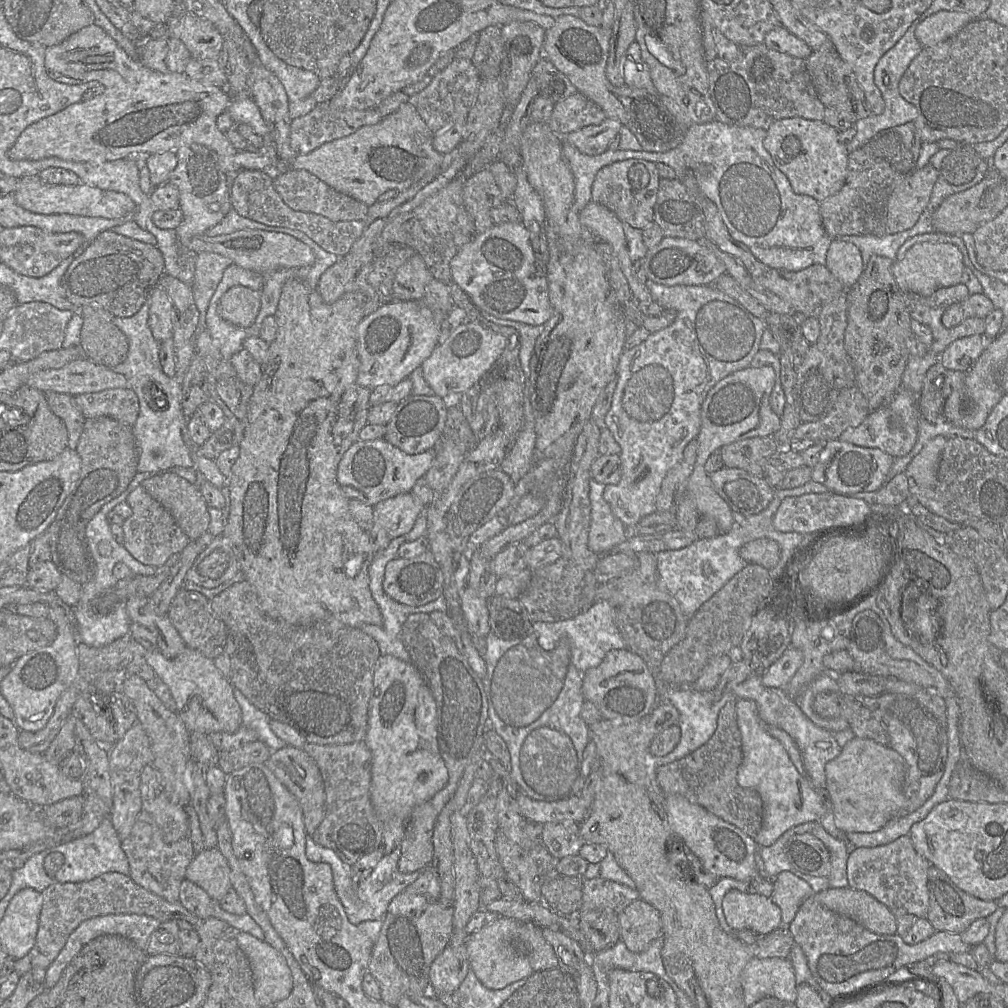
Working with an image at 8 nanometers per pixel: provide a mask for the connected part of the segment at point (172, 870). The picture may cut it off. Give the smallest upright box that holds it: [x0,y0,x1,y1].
[121,810,196,902]

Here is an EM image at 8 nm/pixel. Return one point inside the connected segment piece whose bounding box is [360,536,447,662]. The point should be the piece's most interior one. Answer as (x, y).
(388, 635)

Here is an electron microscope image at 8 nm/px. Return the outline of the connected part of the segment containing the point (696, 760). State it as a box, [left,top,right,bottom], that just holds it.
[655,699,763,838]

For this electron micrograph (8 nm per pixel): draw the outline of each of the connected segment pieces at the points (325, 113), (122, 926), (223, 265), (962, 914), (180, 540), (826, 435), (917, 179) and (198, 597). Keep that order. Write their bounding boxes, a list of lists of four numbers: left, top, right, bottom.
[[290,100,382,155],[45,914,161,987],[192,252,234,334],[926,865,998,934],[122,484,191,567],[789,386,869,443],[887,165,939,234],[168,587,225,660]]

